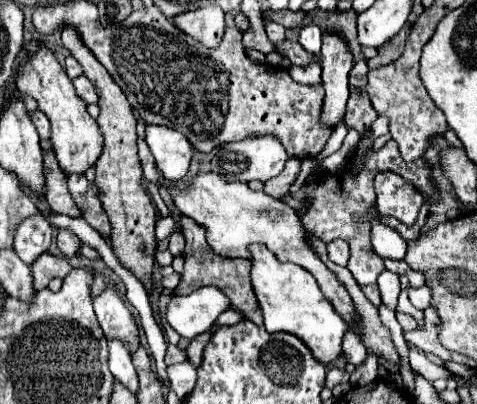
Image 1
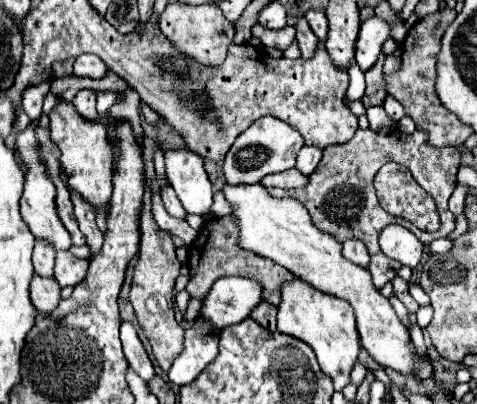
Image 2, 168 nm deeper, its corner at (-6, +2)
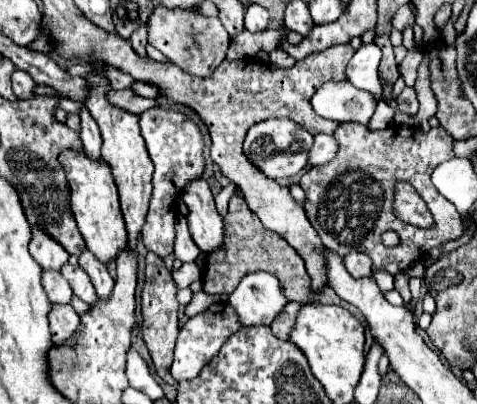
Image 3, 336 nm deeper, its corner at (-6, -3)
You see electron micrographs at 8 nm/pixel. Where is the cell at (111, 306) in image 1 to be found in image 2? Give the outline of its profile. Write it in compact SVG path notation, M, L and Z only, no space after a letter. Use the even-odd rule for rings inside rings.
M122 320L120 324L120 340L122 340L122 348L128 364L138 372L138 376L142 376L148 382L154 376L154 366L148 360L148 354L136 334L136 328L126 320Z

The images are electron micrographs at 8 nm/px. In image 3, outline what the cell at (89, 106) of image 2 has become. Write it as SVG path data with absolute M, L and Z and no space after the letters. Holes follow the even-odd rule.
M82 109L80 119L82 119L80 139L82 139L82 143L84 143L84 153L86 153L92 161L100 161L100 147L102 147L100 129L98 129L96 121L90 117L90 113L88 113L86 109Z

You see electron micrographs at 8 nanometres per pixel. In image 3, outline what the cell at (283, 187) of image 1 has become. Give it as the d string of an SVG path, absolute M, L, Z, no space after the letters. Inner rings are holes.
M318 133L314 147L310 149L310 167L314 165L324 165L338 153L338 139L334 135L324 135Z

